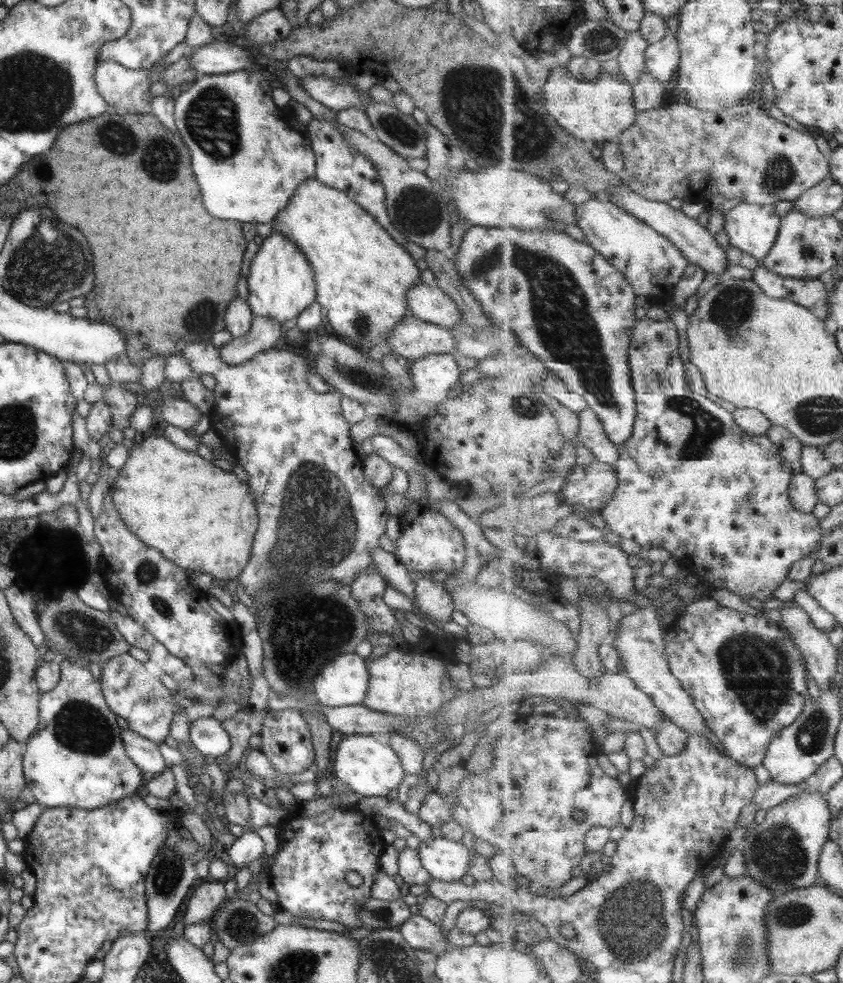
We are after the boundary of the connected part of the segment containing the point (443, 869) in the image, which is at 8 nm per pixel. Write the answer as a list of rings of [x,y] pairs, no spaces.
[[[432,837],[422,840],[416,851],[421,866],[433,880],[455,882],[467,873],[468,850],[459,841]]]

